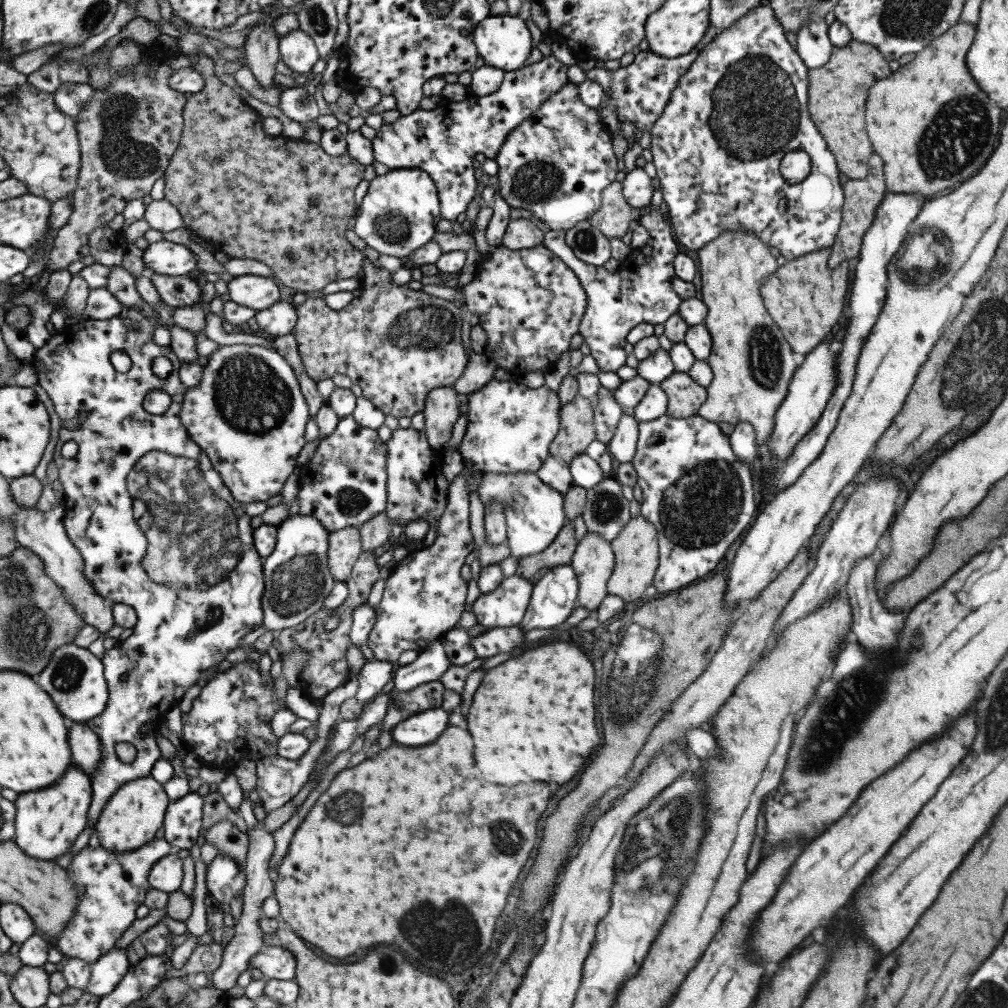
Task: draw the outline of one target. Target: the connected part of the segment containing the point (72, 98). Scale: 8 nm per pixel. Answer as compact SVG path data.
M90 83L62 84L54 94L56 105L77 122L79 113L90 103L95 91Z

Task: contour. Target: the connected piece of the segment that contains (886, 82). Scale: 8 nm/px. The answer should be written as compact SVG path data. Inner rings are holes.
M957 22L933 38L929 46L917 52L910 62L899 65L889 76L877 79L869 86L865 102L865 128L873 153L882 160L887 191L921 193L933 197L942 194L941 190L959 186L973 176L997 146L1002 112L993 106L993 102L971 78L965 64L965 55L973 37L974 25Z

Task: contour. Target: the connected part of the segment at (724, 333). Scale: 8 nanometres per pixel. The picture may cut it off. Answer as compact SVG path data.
M725 229L697 250L697 262L701 279L699 292L706 306L702 325L709 331L712 340L709 356L705 360L712 370L712 380L706 388L705 400L697 407L696 415L709 422L728 422L733 426L737 421L748 422L754 428L757 446L767 444L774 427L775 411L787 394L791 377L798 367L788 342L783 340L779 327L773 324L761 304L759 288L763 280L778 268L776 259L753 231Z

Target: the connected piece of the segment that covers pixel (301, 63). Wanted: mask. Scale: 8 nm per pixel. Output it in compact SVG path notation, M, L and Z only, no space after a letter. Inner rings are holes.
M300 28L283 36L280 54L286 66L301 75L308 75L321 58L313 38Z

